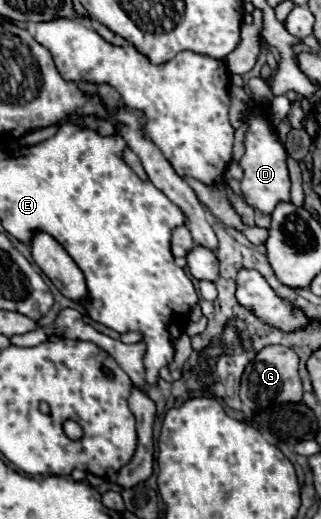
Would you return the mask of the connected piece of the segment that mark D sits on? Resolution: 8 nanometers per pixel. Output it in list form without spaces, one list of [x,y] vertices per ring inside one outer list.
[[[254,107],[248,111],[250,115],[250,129],[246,133],[246,153],[240,159],[244,177],[242,177],[242,195],[244,199],[254,207],[264,213],[272,213],[278,201],[288,201],[290,199],[290,179],[288,179],[288,169],[286,169],[286,149],[280,145],[276,139],[274,129],[270,127],[264,107]]]

